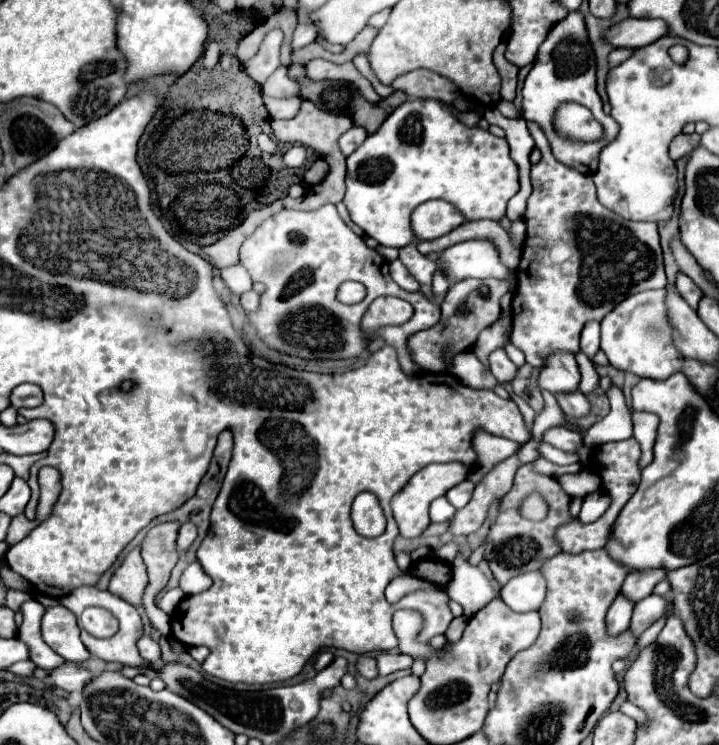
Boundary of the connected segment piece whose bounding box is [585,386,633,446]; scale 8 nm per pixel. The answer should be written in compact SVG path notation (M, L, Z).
M611 386L607 392L611 400L611 412L597 424L589 428L585 434L585 444L589 446L601 446L607 442L621 442L633 436L633 424L631 424L631 410L625 404L623 392L617 386Z

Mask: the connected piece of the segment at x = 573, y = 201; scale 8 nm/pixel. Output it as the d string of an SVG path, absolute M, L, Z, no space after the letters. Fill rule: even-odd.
M529 122L527 126L543 158L539 164L531 168L533 194L529 196L527 212L525 212L527 238L523 244L519 268L515 270L517 290L511 302L511 314L513 314L511 342L525 352L529 364L543 368L547 358L555 352L569 352L569 354L579 352L581 330L587 322L591 320L601 322L607 316L607 312L611 312L619 302L623 302L631 294L651 288L665 288L667 278L665 278L663 250L659 242L657 224L629 222L617 216L615 212L611 212L609 208L605 208L597 200L595 184L591 176L561 164L553 156L541 126L535 122Z

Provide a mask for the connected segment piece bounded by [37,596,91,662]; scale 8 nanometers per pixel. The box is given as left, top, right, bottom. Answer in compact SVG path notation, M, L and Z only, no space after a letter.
M37 596L37 600L47 606L47 612L43 616L43 640L65 660L71 662L83 662L91 658L89 650L83 646L79 638L79 626L75 616L57 604L57 600L47 598L47 596Z

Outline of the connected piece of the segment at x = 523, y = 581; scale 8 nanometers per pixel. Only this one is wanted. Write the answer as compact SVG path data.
M541 570L521 574L501 588L501 600L515 612L539 610L545 600L545 584Z

